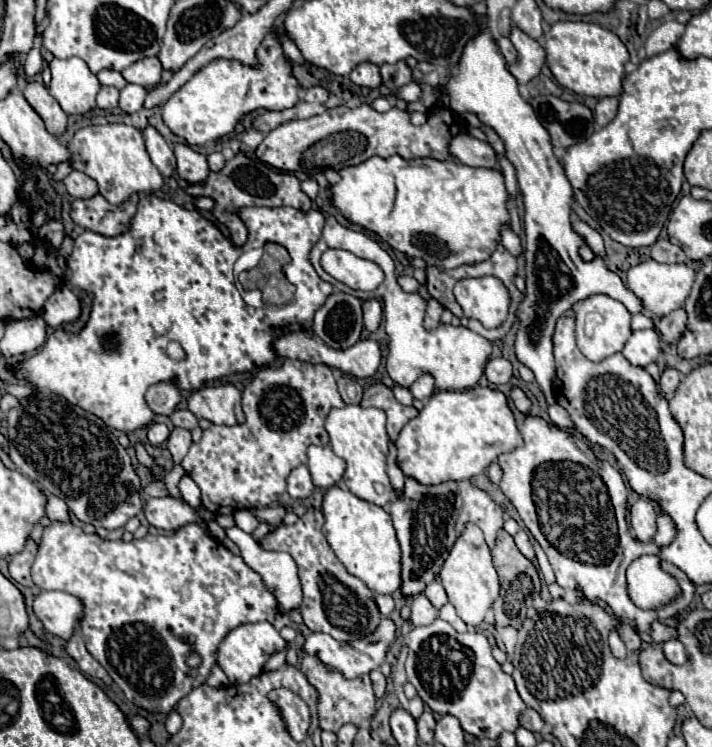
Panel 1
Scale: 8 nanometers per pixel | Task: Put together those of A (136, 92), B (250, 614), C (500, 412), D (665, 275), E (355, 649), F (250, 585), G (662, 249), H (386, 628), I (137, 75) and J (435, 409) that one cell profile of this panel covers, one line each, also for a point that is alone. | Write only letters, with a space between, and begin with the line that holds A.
A
B F
C J
D
E H
G
I

